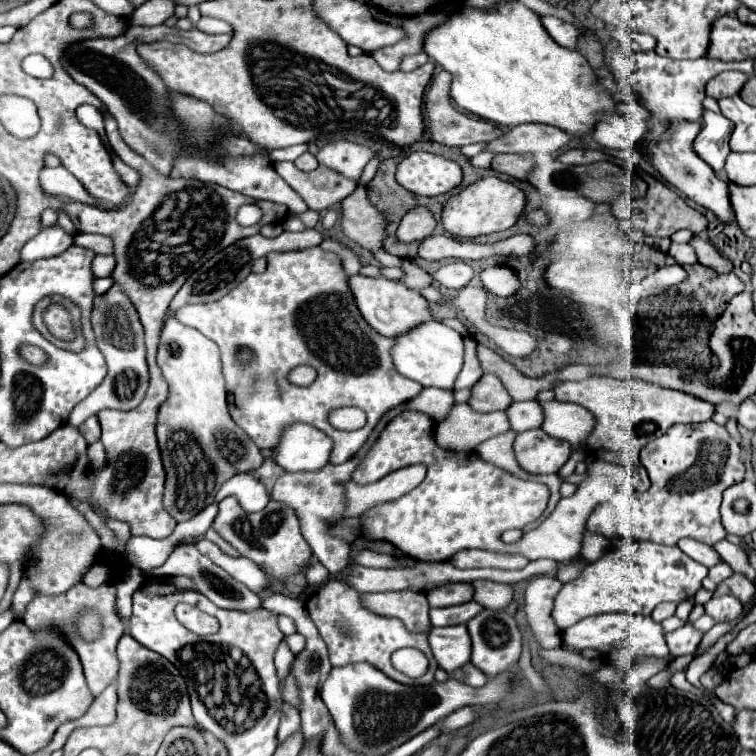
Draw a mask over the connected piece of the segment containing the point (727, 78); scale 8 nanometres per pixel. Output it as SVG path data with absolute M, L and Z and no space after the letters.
M722 72L714 76L712 80L708 80L706 96L712 96L716 100L726 98L726 96L736 96L746 80L748 76L744 76L742 72Z

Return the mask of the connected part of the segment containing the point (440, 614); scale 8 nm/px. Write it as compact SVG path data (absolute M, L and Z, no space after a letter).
M470 600L466 604L456 604L448 608L432 608L430 610L430 622L432 626L454 626L454 624L466 624L476 614L480 614L484 608L480 608L478 602Z

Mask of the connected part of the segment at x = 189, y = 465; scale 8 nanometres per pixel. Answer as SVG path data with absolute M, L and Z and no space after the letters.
M170 316L160 334L156 359L170 388L166 402L158 411L156 424L166 470L164 508L168 508L176 522L182 522L212 504L226 480L240 472L260 468L262 452L228 414L220 352L212 340Z

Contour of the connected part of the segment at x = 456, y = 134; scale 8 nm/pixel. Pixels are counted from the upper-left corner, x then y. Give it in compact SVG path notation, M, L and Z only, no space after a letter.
M440 72L438 76L434 76L432 84L428 86L428 90L426 90L426 116L428 116L430 140L444 144L444 146L452 146L452 148L458 148L464 144L476 144L476 142L490 142L490 140L496 140L504 134L496 124L480 120L480 118L470 118L452 106L450 74L448 72Z

